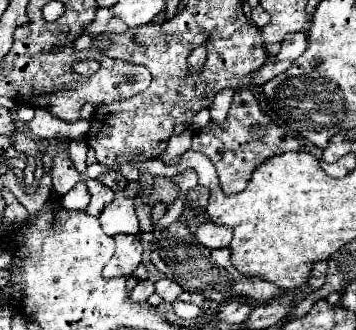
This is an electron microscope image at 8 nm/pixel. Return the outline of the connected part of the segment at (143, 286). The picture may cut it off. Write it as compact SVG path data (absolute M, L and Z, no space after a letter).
M140 280L136 288L132 290L132 300L146 300L154 292L154 282L152 280Z

